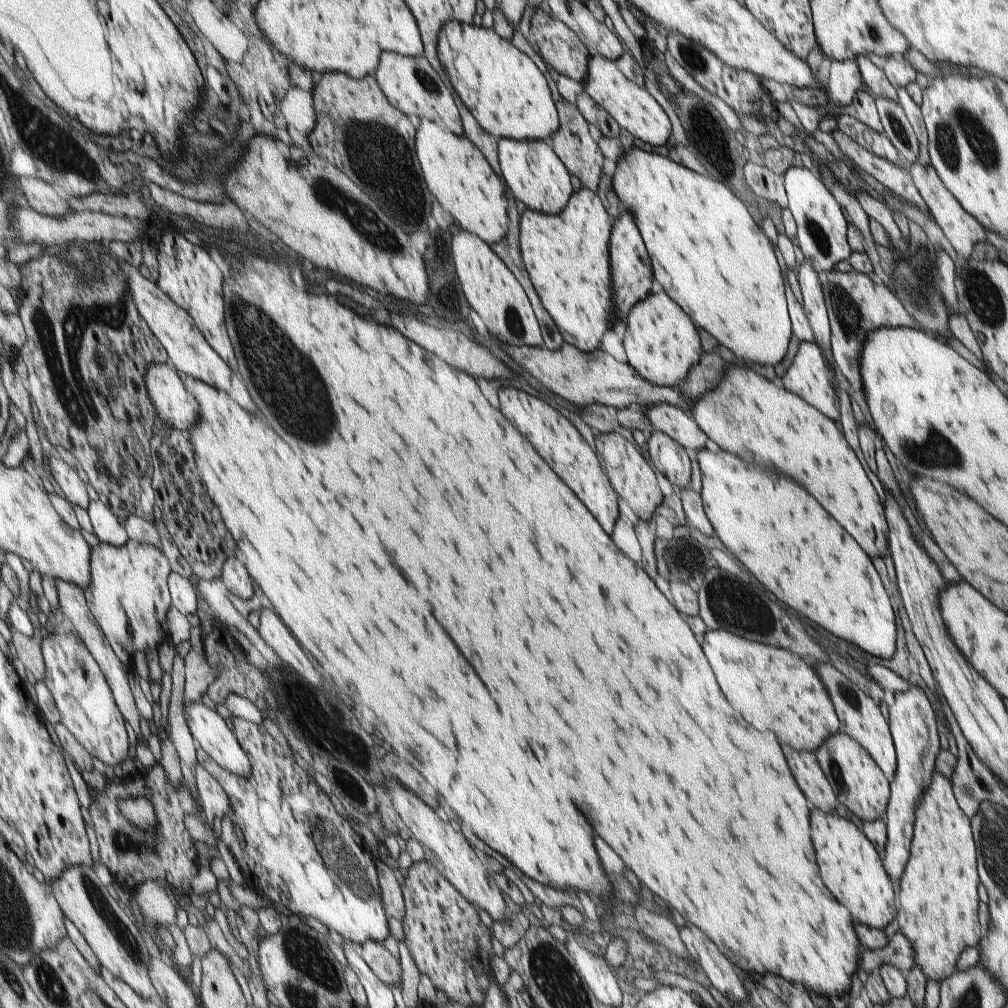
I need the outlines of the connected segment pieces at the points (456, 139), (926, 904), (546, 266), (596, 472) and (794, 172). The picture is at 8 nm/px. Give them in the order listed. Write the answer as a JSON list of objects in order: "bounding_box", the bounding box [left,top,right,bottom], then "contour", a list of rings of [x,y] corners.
[{"bounding_box":[415,118,510,245],"contour":[[[427,118],[420,120],[422,120],[420,124],[416,122],[415,149],[428,190],[440,203],[440,206],[453,216],[455,224],[458,224],[465,231],[478,235],[489,245],[499,243],[507,235],[510,224],[507,213],[508,199],[505,195],[506,184],[502,184],[486,157],[468,137],[449,133]]]},{"bounding_box":[896,772,982,984],"contour":[[[938,772],[933,775],[931,786],[917,809],[915,834],[912,840],[911,858],[905,874],[899,882],[900,910],[896,917],[898,928],[912,945],[915,952],[915,964],[926,975],[928,981],[941,984],[951,977],[956,970],[956,962],[966,948],[977,946],[982,936],[978,924],[978,878],[976,870],[976,846],[970,830],[970,820],[962,812],[955,799],[951,782]]]},{"bounding_box":[519,186,617,353],"contour":[[[582,186],[581,190],[572,196],[562,214],[547,215],[527,208],[519,220],[521,257],[536,294],[553,318],[565,342],[587,353],[592,353],[600,347],[602,336],[606,334],[606,330],[614,326],[617,320],[613,305],[614,290],[609,251],[612,227],[613,220],[602,206],[600,198],[595,192]]]},{"bounding_box":[499,387,619,536],"contour":[[[513,387],[499,388],[499,392],[500,408],[504,410],[504,416],[512,418],[512,424],[522,432],[522,436],[532,442],[532,446],[546,464],[586,504],[586,508],[594,514],[594,518],[604,528],[604,532],[612,536],[616,521],[619,519],[618,497],[603,466],[600,466],[600,458],[588,442],[580,436],[580,432],[566,417],[550,404],[538,400],[536,396]]]},{"bounding_box":[783,167,852,277],"contour":[[[790,167],[783,176],[785,191],[789,205],[798,229],[798,246],[805,260],[812,268],[825,277],[828,271],[842,260],[848,260],[852,250],[847,241],[848,222],[842,213],[842,207],[836,202],[826,185],[814,176],[813,172],[804,167]]]}]

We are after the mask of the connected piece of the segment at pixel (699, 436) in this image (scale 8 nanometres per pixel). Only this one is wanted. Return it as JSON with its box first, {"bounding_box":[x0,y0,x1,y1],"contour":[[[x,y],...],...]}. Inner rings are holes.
{"bounding_box":[642,403,708,451],"contour":[[[660,403],[642,410],[654,430],[667,434],[686,450],[700,451],[700,448],[704,448],[708,437],[704,434],[701,423],[686,416],[676,405]]]}

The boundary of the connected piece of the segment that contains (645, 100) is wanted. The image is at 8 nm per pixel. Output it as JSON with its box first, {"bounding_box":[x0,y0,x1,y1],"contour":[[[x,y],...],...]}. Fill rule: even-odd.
{"bounding_box":[583,56,670,147],"contour":[[[592,56],[590,68],[583,83],[584,92],[594,99],[624,130],[628,130],[632,136],[651,144],[653,147],[664,147],[666,140],[670,138],[670,120],[666,112],[645,88],[630,82],[612,60],[606,60],[603,56]]]}

